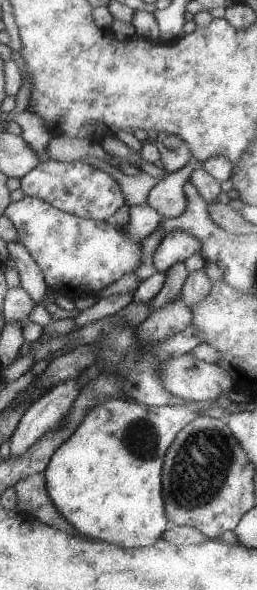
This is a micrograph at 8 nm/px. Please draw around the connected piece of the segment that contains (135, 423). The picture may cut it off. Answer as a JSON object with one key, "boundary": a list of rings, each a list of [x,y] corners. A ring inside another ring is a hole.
{"boundary":[[[105,399],[103,403],[97,403],[86,412],[86,416],[82,422],[75,428],[75,431],[51,454],[46,468],[43,470],[43,477],[45,478],[45,487],[52,504],[56,510],[66,519],[70,527],[74,527],[75,531],[80,534],[90,537],[92,540],[110,543],[120,548],[132,547],[149,547],[152,546],[161,534],[169,527],[166,515],[164,514],[164,505],[161,497],[161,468],[163,463],[163,456],[168,446],[178,430],[180,430],[186,423],[192,419],[198,418],[201,410],[208,410],[208,408],[215,406],[215,401],[194,401],[185,405],[176,406],[144,406],[139,402],[126,402],[122,399]]]}

